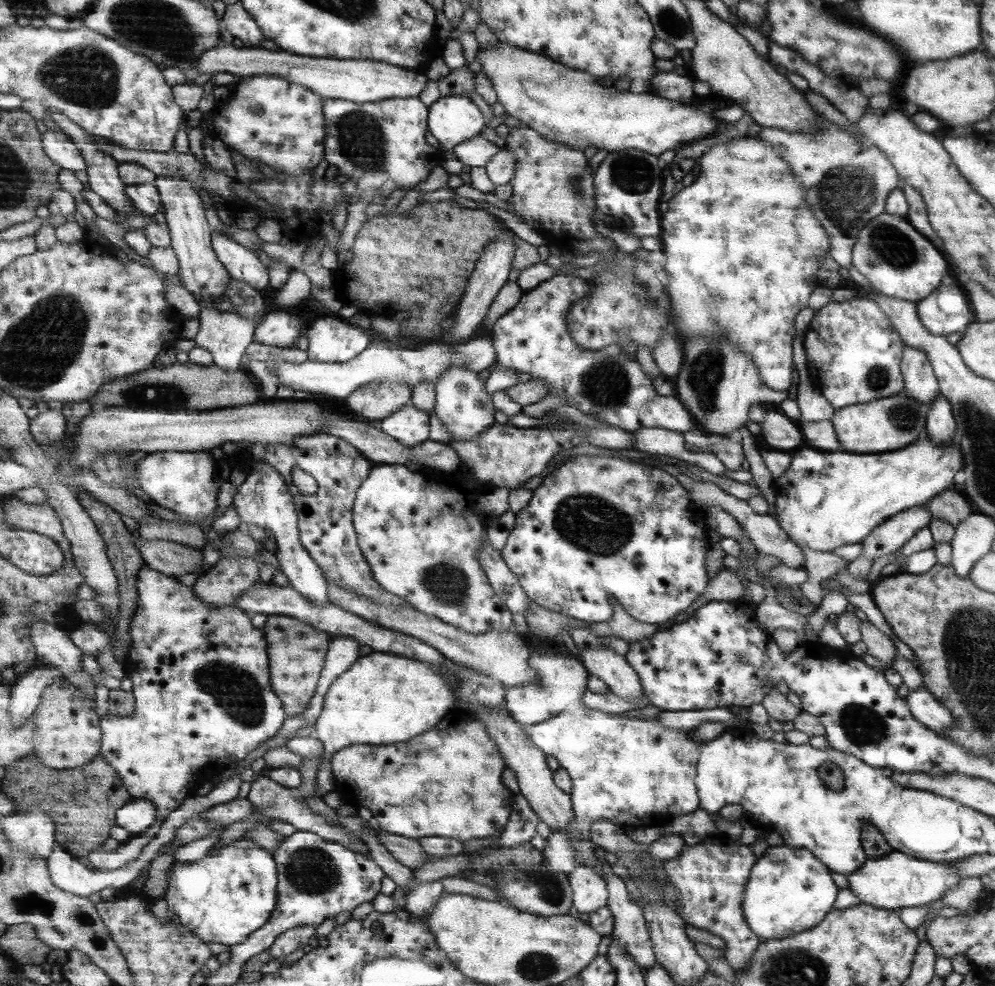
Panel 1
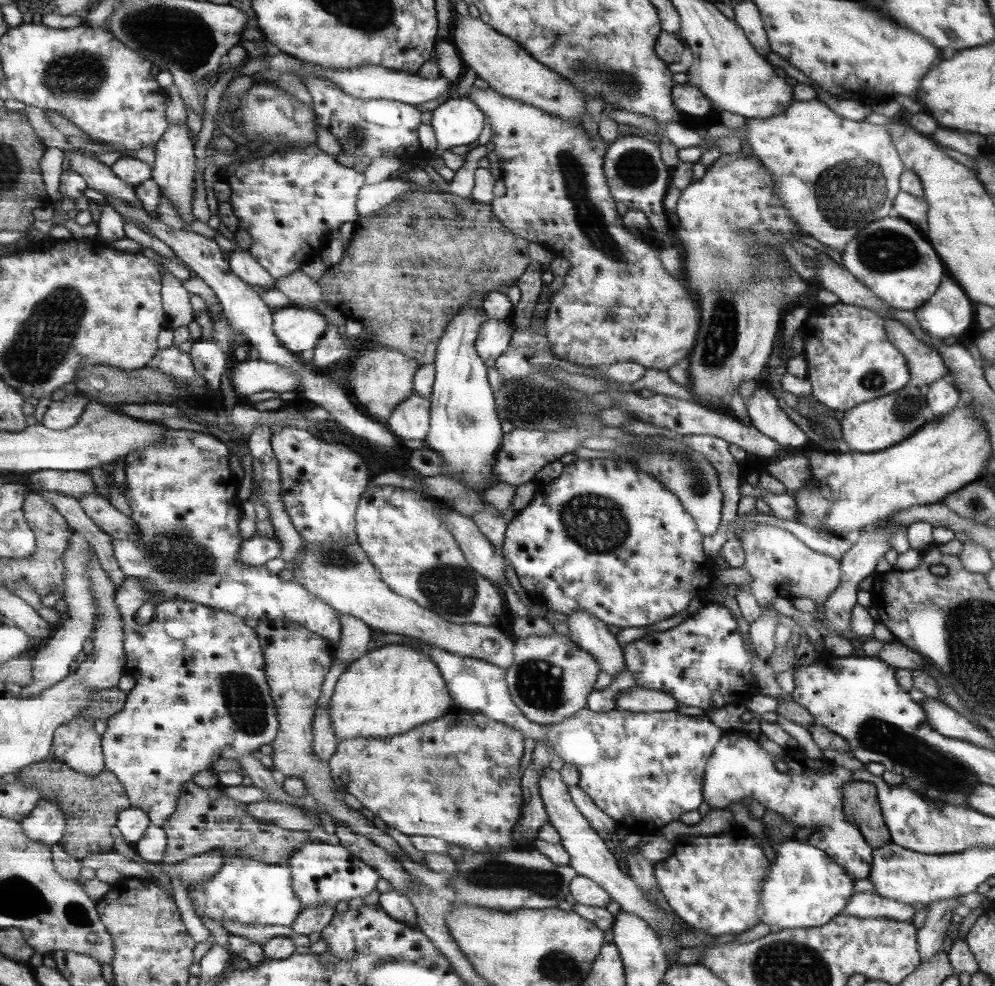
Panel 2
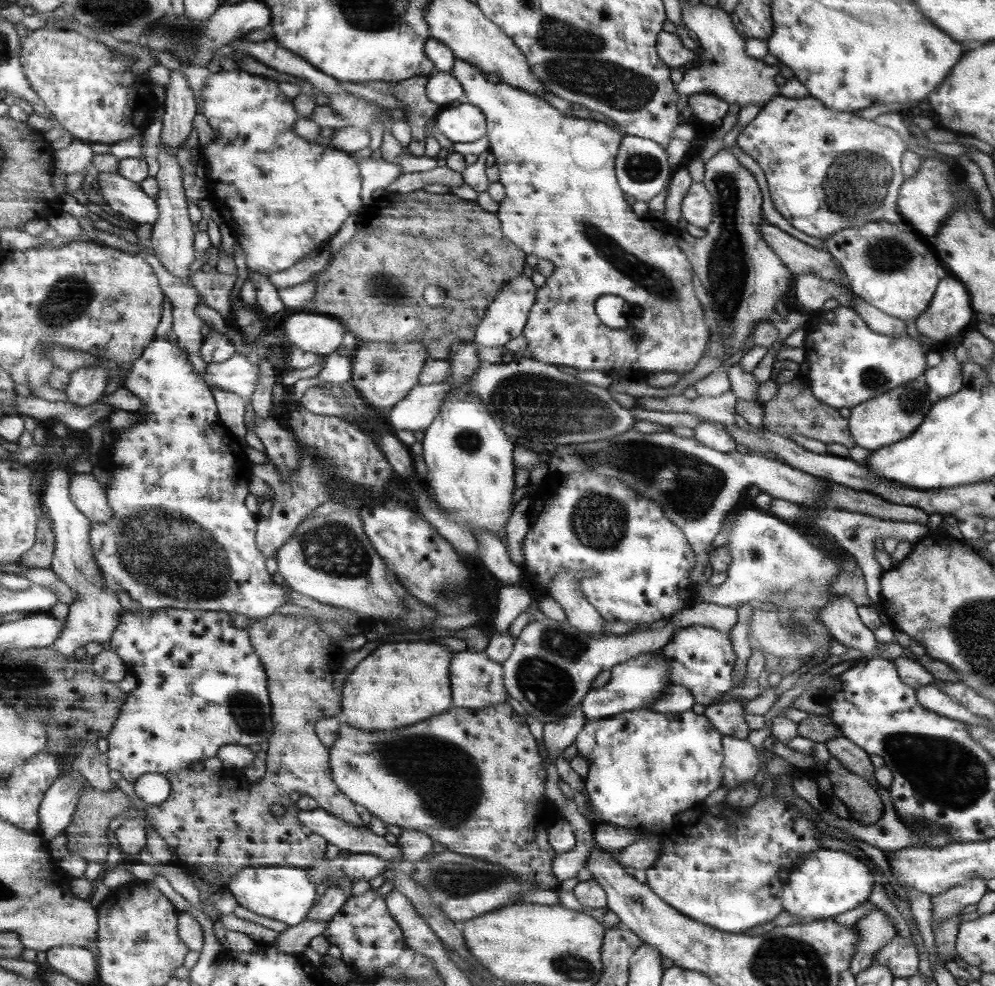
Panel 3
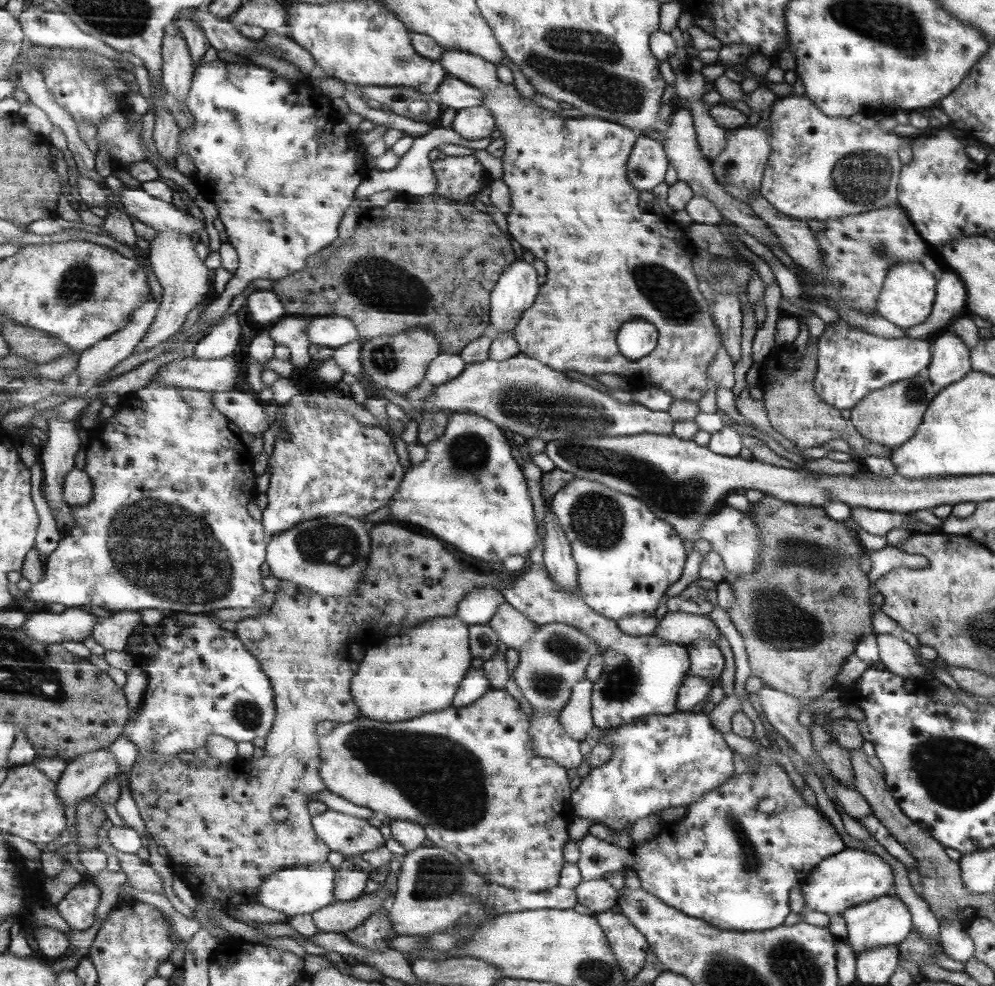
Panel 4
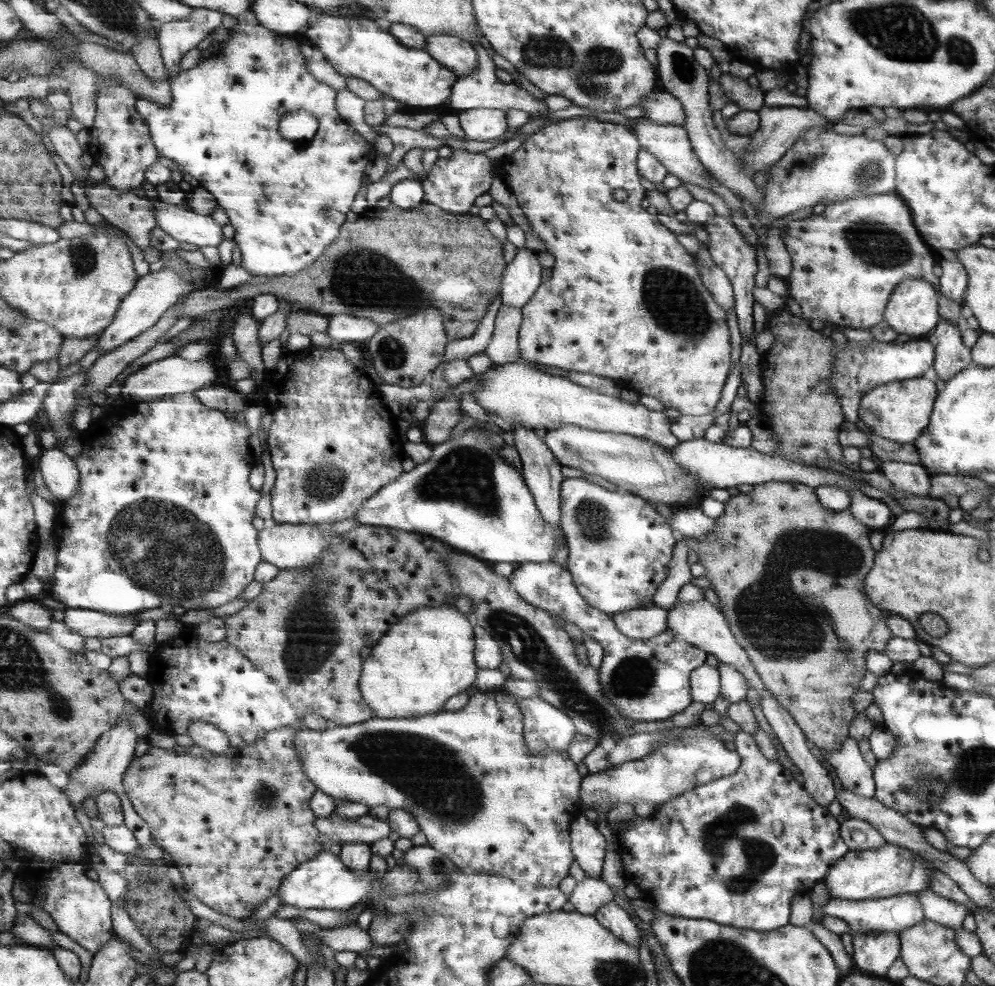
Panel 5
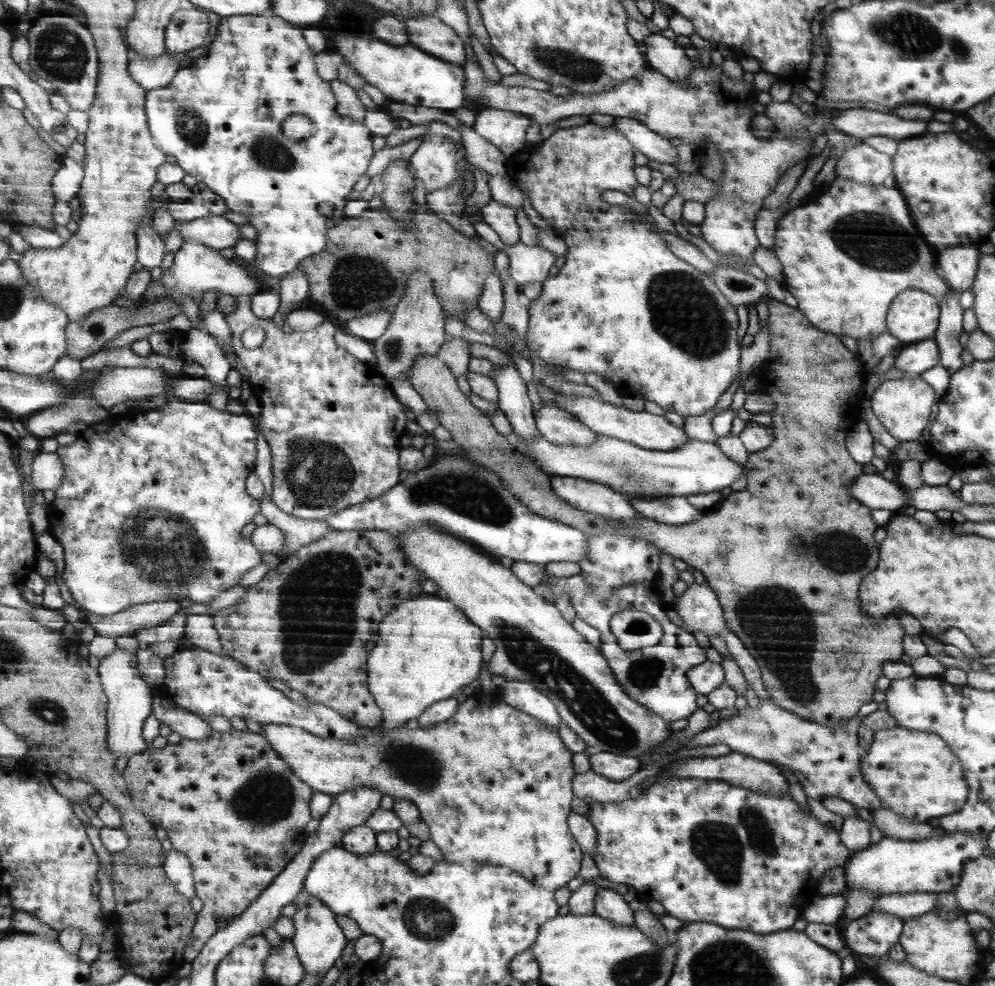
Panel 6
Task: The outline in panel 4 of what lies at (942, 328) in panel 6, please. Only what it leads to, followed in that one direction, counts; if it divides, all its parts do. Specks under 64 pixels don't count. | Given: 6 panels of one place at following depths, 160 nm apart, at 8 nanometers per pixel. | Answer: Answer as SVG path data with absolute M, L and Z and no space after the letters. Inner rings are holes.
M942 331L931 340L931 343L933 353L923 373L931 384L940 389L945 388L948 384L961 380L972 370L970 349L958 336L950 331Z

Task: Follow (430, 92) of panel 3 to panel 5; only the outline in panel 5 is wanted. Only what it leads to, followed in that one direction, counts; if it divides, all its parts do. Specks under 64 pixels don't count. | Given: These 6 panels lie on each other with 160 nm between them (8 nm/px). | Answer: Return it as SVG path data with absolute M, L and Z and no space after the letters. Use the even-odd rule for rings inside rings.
M477 40L471 42L475 52L478 53L478 63L476 69L467 76L459 76L451 88L450 96L446 101L448 111L456 113L458 111L471 109L495 109L495 110L509 110L519 109L524 110L527 114L536 112L546 108L544 101L539 102L525 91L512 82L502 83L495 77L496 66L493 64L492 58L487 55L485 49L481 47Z

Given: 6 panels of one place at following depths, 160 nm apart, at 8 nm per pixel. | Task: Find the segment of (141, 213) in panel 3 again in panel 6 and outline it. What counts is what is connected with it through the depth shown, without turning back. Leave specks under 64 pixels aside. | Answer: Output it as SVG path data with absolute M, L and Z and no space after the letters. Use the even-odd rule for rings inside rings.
M206 217L187 223L175 223L175 227L185 240L197 240L211 248L223 250L232 248L241 239L239 227L231 220L221 217Z

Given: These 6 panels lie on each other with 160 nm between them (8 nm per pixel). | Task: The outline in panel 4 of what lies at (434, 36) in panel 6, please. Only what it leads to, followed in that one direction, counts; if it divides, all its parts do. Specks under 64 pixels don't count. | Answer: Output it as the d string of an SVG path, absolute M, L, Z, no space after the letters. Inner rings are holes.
M443 49L442 55L436 64L442 65L446 75L466 81L467 84L473 85L479 92L482 92L482 105L489 109L491 115L493 115L495 128L498 128L501 133L500 138L503 138L503 144L505 145L503 156L500 159L501 167L503 167L501 181L507 186L511 198L511 208L509 208L507 214L504 214L507 223L507 234L511 236L521 252L528 251L535 258L542 260L547 267L547 280L540 286L533 304L522 312L520 321L511 332L513 338L517 341L520 352L525 356L534 357L535 360L542 361L544 365L550 366L557 372L575 370L575 372L586 375L618 374L626 378L633 386L653 385L668 392L675 400L688 400L696 403L705 394L706 388L713 385L713 382L708 380L705 374L705 368L707 368L705 364L713 358L719 342L717 342L715 328L713 328L713 322L711 322L709 312L707 312L707 302L697 292L697 282L695 282L695 276L693 276L693 270L691 270L693 248L691 248L689 240L685 238L685 234L681 230L677 230L677 226L661 222L661 218L655 214L641 212L637 208L637 202L639 202L637 192L625 179L625 162L627 162L627 156L629 156L629 152L631 152L631 148L635 144L637 135L632 129L627 128L626 125L603 120L599 116L564 117L555 111L535 105L529 99L518 95L513 84L501 83L495 75L495 64L483 60L481 56L475 56L474 53L461 52L455 49ZM635 320L649 322L649 324L656 328L658 335L655 348L647 356L637 360L629 360L619 354L617 331L625 322L635 322Z

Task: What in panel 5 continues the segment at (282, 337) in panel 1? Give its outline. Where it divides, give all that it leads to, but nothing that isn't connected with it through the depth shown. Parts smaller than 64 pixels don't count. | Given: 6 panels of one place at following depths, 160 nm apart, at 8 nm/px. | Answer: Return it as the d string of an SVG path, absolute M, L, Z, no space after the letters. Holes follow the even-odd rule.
M333 315L328 317L325 334L333 343L354 343L361 346L379 326L369 319L351 315Z

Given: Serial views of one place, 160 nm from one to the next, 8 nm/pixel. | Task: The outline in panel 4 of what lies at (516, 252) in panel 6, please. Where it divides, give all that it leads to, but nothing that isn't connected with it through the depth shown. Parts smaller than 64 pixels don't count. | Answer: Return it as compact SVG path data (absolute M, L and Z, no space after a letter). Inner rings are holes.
M523 260L511 263L490 292L488 333L512 332L539 292L533 266Z

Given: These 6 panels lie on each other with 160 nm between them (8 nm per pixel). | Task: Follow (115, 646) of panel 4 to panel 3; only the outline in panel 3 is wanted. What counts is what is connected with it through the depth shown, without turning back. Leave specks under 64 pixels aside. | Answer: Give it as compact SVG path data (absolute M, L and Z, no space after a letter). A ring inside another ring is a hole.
M66 467L48 468L51 473L46 479L47 487L41 502L53 519L54 531L57 535L57 548L51 569L72 589L72 592L75 592L74 596L76 596L69 605L70 611L65 621L65 628L53 648L63 653L65 657L73 657L79 648L85 649L90 642L96 642L102 646L110 643L125 608L120 598L106 587L92 547L92 520L87 518L73 502L70 493L71 472L65 470Z

